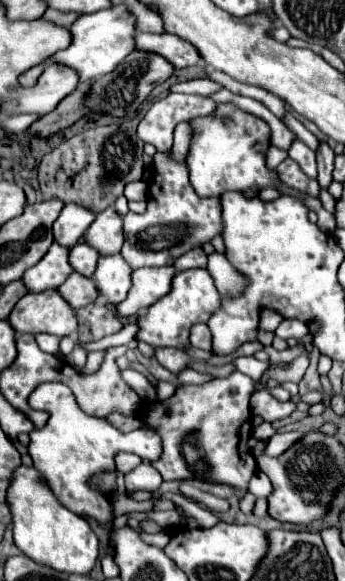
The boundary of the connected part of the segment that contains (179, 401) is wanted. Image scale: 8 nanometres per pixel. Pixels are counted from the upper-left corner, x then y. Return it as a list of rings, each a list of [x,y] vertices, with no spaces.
[[[233,371],[225,379],[211,379],[203,385],[181,385],[173,397],[149,403],[139,419],[151,431],[159,433],[163,441],[161,459],[151,463],[161,473],[163,481],[207,479],[209,483],[247,491],[249,481],[257,471],[257,461],[247,447],[251,437],[249,401],[257,389],[265,389],[263,379],[253,381],[251,377]]]

